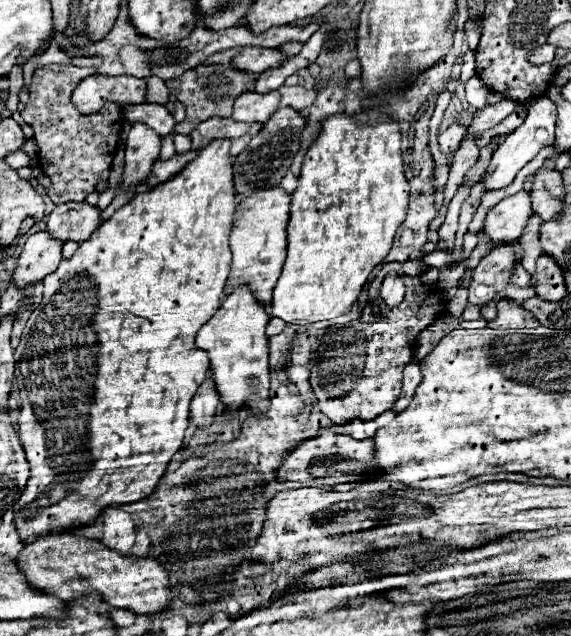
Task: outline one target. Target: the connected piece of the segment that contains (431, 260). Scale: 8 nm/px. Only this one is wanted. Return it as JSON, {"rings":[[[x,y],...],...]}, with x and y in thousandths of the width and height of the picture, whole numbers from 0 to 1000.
{"rings":[[[764,390],[760,396],[743,399],[739,412],[743,412],[743,415],[753,415],[753,418],[760,418],[760,421],[767,421],[767,425],[778,425],[778,421],[785,418],[785,406],[788,406],[788,396],[785,396],[785,393]]]}

